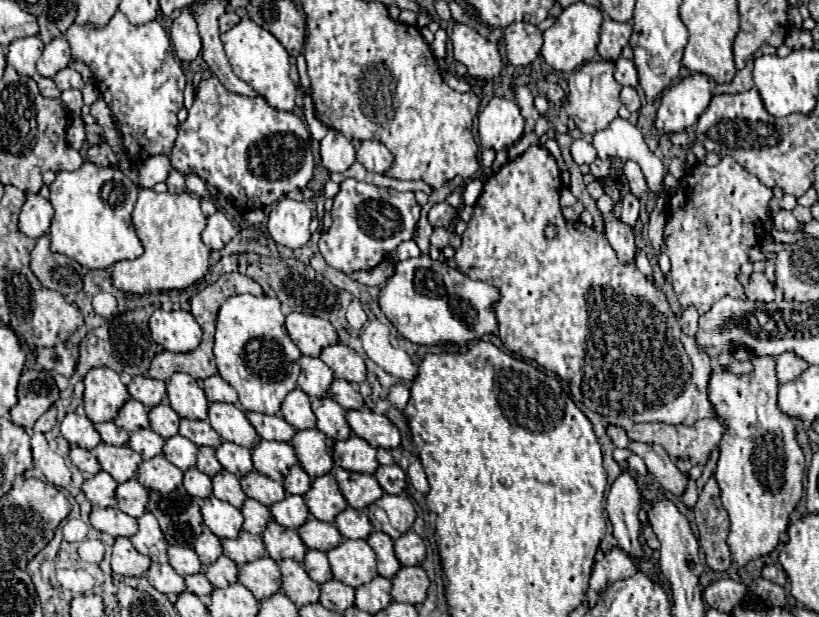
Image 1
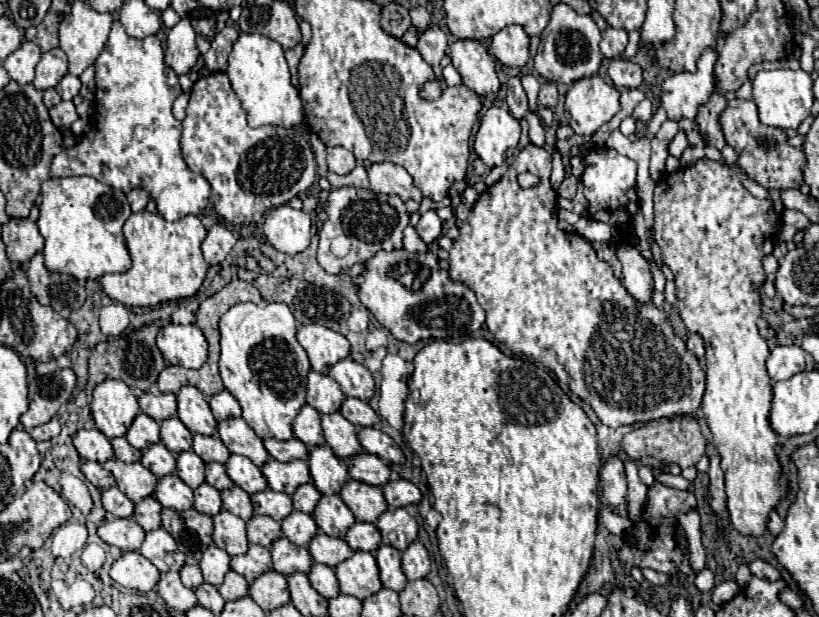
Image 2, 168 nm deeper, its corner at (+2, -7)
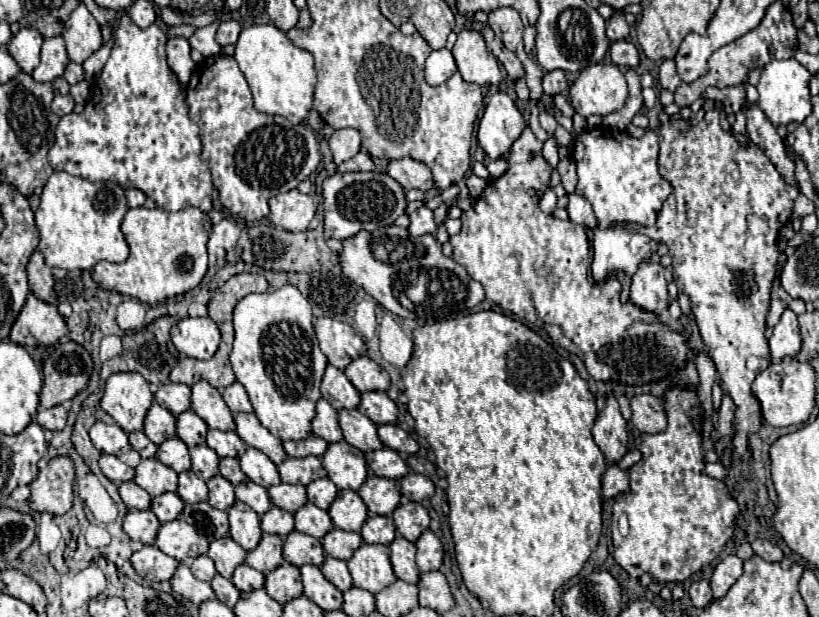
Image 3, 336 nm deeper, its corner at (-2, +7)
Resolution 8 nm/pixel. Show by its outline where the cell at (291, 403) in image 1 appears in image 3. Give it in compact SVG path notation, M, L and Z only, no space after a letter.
M325 399L317 401L317 413L311 421L311 431L323 437L327 443L335 443L343 439L341 427L337 423L337 411Z

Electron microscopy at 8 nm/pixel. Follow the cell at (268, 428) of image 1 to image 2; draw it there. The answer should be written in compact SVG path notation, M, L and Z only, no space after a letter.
M265 439L265 449L269 451L269 455L281 463L293 461L293 459L307 459L309 457L309 449L305 443L301 443L299 439L289 439L285 443L277 441L277 439Z

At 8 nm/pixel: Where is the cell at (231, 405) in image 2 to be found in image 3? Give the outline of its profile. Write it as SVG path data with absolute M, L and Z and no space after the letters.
M231 383L229 387L225 387L223 391L221 391L221 395L223 395L223 401L227 403L227 407L231 409L231 413L239 413L239 411L253 411L253 407L251 407L251 401L249 401L249 397L247 397L247 393L245 393L245 387L241 385L241 383Z

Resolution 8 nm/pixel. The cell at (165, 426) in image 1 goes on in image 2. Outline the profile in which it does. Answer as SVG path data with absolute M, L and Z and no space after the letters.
M171 417L161 423L161 441L167 445L169 451L183 453L191 449L193 433L177 417Z

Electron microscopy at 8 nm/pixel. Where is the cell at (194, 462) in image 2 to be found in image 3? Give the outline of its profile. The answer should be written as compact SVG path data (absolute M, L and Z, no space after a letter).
M195 445L189 449L189 455L191 455L191 471L197 477L207 481L213 475L217 475L219 457L217 453L213 453L213 449L209 449L207 445Z

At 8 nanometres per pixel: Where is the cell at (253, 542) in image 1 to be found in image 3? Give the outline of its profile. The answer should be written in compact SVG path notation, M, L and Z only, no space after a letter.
M263 533L257 549L249 551L247 557L245 557L245 563L261 573L269 573L273 571L275 567L283 565L283 555L281 555L281 547L283 547L283 539L279 535L269 535L269 533Z

